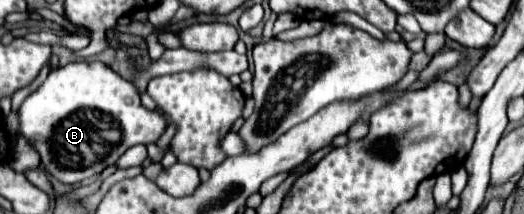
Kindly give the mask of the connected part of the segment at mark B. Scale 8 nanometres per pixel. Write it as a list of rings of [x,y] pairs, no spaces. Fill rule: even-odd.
[[[97,60],[71,62],[49,72],[39,90],[19,108],[21,134],[41,154],[43,168],[57,180],[73,184],[101,174],[135,144],[155,144],[167,128],[159,110],[147,110],[135,86]]]

